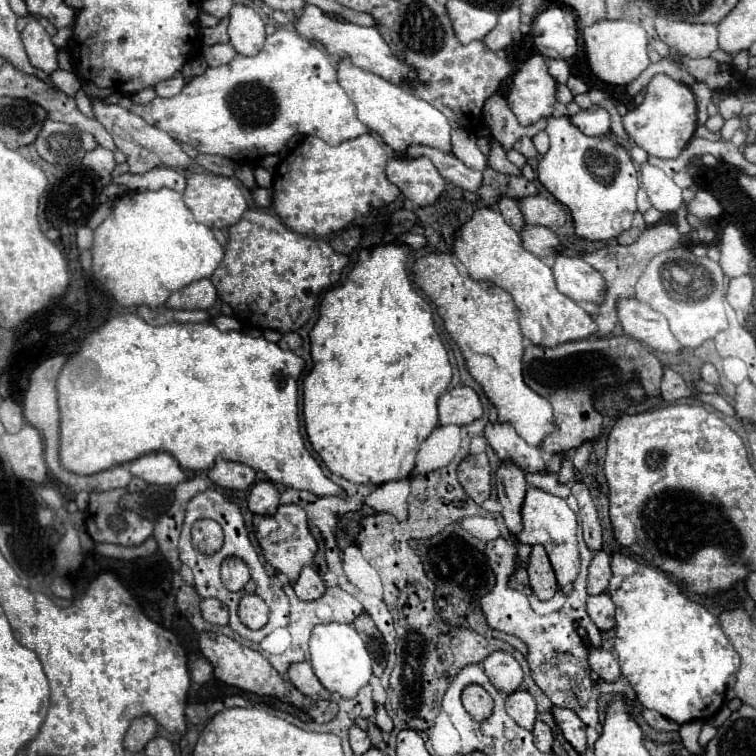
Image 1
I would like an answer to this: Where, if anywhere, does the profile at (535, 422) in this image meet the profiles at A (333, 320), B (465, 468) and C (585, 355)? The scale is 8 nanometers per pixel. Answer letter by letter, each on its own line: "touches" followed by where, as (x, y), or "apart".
A: touches (421, 292)
B: apart
C: touches (541, 396)

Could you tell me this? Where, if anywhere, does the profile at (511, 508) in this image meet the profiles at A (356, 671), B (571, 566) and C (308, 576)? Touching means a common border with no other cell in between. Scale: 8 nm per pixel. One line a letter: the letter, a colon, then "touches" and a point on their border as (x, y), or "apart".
A: apart
B: touches (521, 513)
C: apart

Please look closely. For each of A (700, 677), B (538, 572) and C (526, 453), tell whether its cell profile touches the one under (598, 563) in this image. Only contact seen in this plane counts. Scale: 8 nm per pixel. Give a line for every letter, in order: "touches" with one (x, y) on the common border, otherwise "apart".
A: touches (611, 573)
B: apart
C: apart

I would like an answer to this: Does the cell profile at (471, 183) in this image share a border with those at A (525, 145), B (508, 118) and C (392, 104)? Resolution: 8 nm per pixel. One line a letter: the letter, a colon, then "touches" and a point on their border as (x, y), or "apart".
A: apart
B: apart
C: touches (429, 146)

